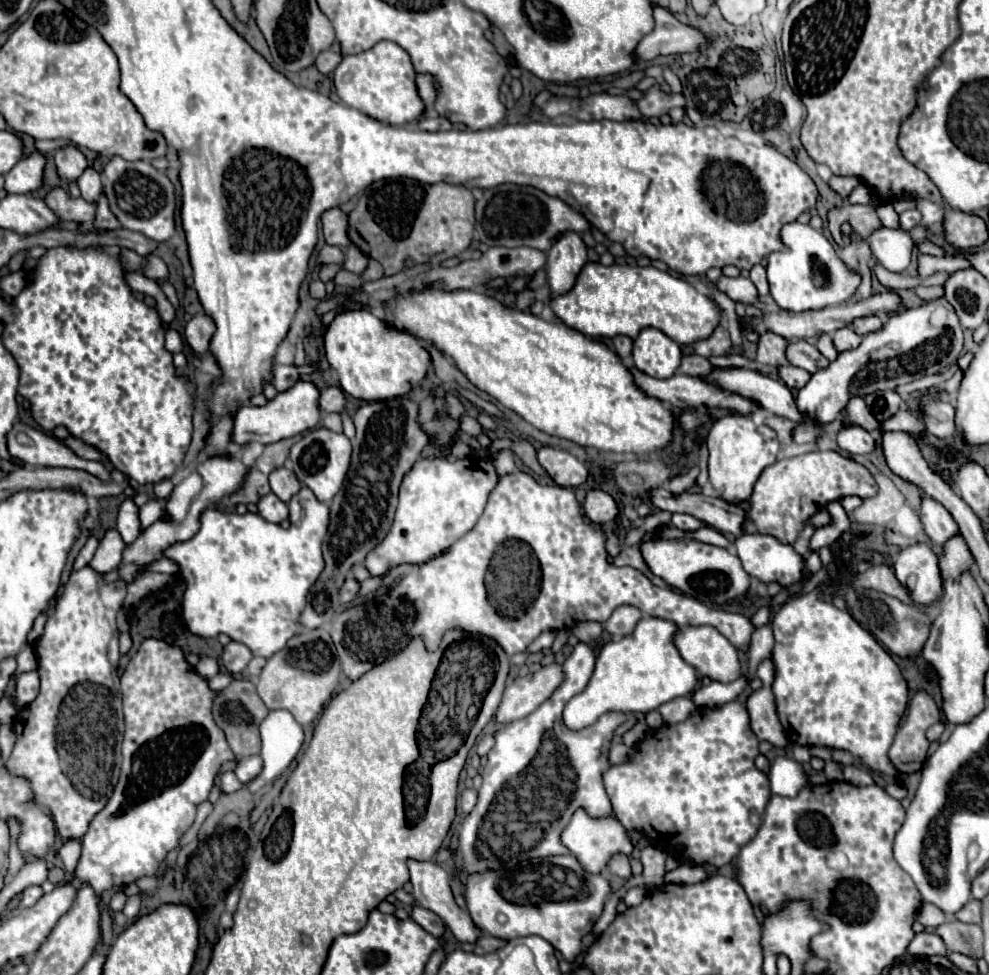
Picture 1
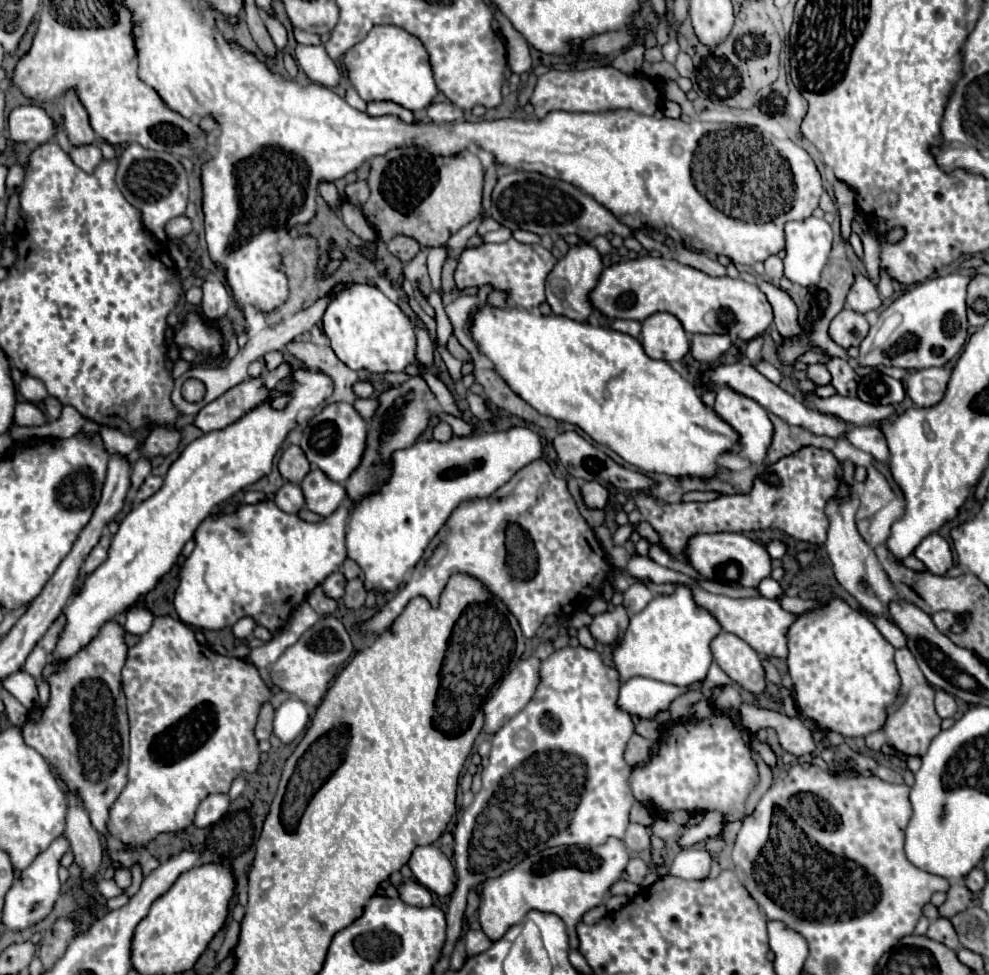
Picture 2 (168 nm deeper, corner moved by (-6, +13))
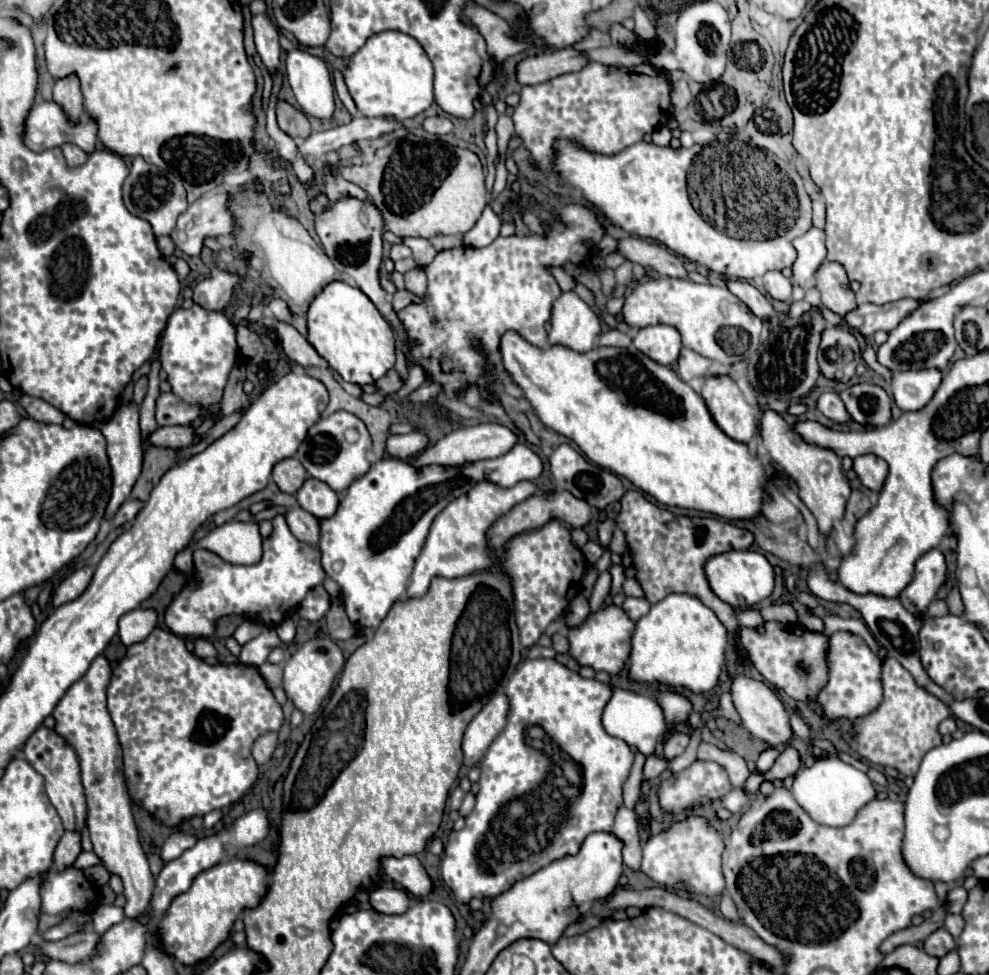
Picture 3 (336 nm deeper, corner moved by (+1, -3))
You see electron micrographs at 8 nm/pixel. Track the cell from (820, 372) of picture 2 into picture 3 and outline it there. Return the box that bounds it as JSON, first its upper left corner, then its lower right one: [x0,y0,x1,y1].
[817,392,863,430]

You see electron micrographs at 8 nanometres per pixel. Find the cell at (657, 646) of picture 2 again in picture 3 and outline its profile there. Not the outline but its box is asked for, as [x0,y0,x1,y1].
[629,594,727,694]

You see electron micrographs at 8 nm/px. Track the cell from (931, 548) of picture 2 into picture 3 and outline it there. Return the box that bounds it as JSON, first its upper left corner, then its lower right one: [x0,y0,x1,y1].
[899,548,947,618]

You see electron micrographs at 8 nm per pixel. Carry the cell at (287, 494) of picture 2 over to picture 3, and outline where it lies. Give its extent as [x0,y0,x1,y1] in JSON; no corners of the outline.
[285,508,319,546]

